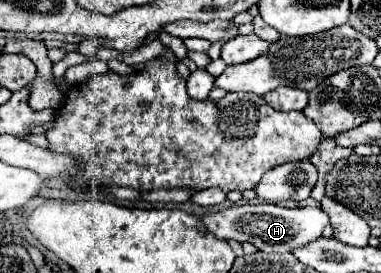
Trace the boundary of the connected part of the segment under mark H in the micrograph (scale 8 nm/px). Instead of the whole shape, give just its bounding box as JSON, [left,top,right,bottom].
[201,202,329,252]

